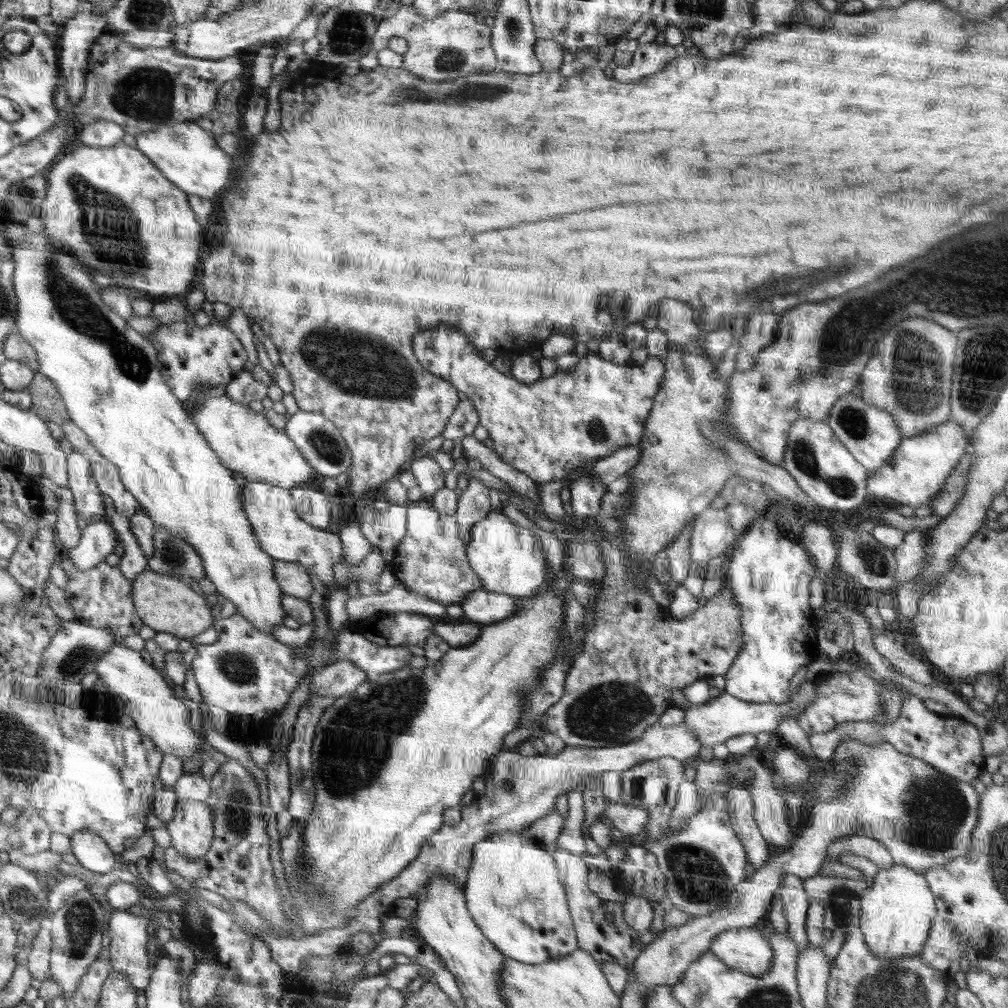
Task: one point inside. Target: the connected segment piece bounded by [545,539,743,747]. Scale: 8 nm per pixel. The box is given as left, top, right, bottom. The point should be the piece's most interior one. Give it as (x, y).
(619, 685)

